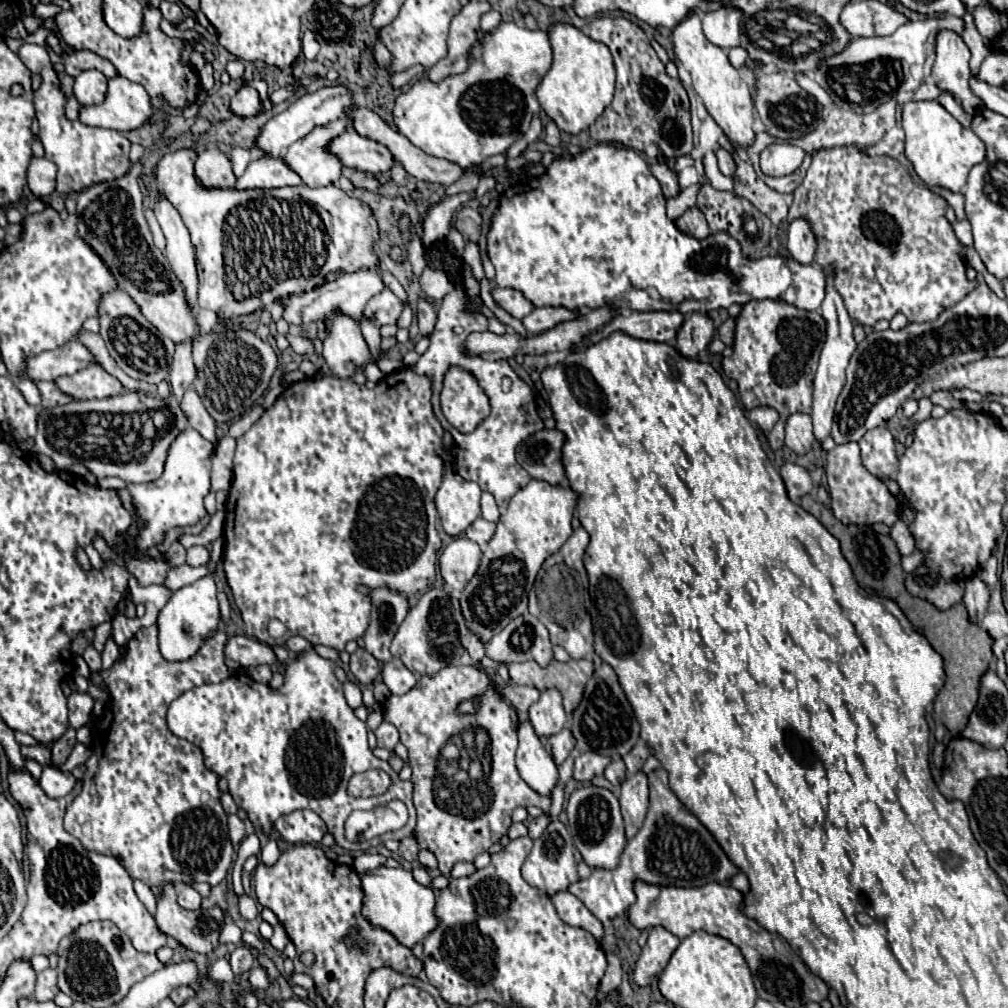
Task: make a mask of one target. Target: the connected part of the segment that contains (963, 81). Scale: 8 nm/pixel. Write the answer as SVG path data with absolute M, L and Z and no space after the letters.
M941 29L937 33L937 59L931 79L937 87L951 93L969 115L973 115L983 107L983 103L969 89L969 57L969 47L961 35L949 29Z

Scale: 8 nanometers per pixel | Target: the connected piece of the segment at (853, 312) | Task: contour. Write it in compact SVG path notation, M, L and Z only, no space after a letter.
M843 145L843 147L835 147L835 149L819 149L813 153L813 161L807 169L807 175L803 179L803 183L795 189L793 193L793 205L789 207L789 215L787 215L787 223L791 223L795 217L805 219L811 225L811 231L817 239L817 251L815 251L815 261L825 269L825 271L833 271L833 283L835 289L841 293L845 307L849 311L849 317L853 321L857 321L859 325L875 325L881 319L891 321L895 313L903 313L909 321L933 321L937 319L937 315L941 315L941 311L953 307L955 303L959 303L973 287L975 283L971 283L965 277L965 261L961 257L961 243L953 233L951 223L945 217L945 209L947 209L947 201L933 193L927 187L919 187L915 185L915 181L911 179L909 171L895 159L887 157L887 155L867 155L865 151L861 151L859 145Z

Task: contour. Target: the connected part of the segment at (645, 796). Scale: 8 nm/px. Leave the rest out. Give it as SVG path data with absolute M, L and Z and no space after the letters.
M643 771L627 777L621 783L621 813L625 819L625 831L627 839L631 839L639 827L643 825L647 807L649 807L649 793L647 793L647 775Z

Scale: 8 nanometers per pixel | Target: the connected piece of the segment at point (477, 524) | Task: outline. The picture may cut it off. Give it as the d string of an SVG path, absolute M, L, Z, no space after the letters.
M479 517L479 519L475 519L475 521L467 527L465 537L471 539L471 541L475 541L475 543L479 543L481 547L485 547L485 545L489 543L489 539L493 537L493 533L495 533L495 523L489 523L489 521L485 521L483 517Z

